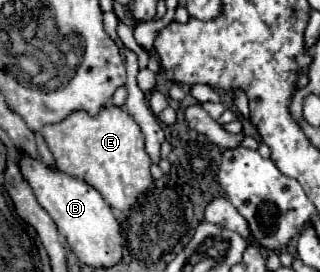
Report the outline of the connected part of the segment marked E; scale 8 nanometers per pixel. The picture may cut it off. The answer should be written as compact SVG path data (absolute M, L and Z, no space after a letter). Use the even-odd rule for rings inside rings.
M103 106L97 116L77 110L57 124L47 124L43 128L43 138L53 152L59 170L99 190L111 208L129 210L153 184L149 170L151 160L145 152L141 128L119 106Z

